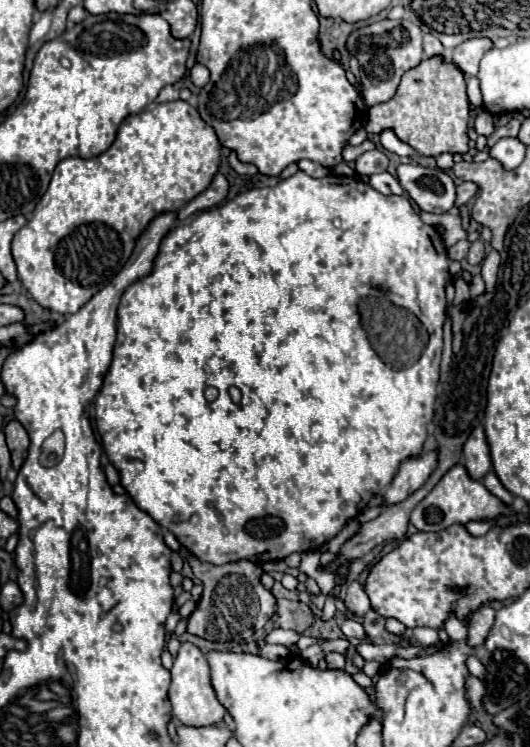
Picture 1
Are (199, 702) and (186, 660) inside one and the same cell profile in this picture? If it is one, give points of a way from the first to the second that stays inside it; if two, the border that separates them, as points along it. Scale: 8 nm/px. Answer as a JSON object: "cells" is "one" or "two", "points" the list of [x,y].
{"cells":"one","points":[[196,681]]}

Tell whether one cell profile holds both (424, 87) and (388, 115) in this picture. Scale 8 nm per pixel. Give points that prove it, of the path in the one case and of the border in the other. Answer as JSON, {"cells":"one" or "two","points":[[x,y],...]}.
{"cells":"one","points":[[407,102]]}

